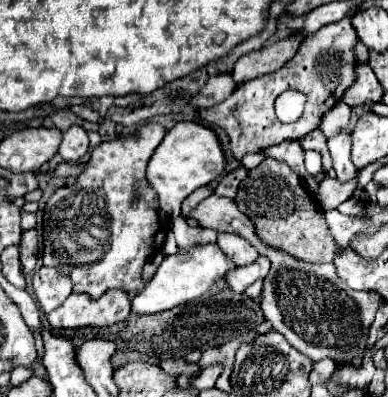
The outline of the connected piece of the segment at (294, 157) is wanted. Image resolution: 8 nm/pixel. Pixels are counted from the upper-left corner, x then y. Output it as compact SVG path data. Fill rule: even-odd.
M285 140L281 144L269 146L269 148L263 150L263 154L265 154L265 158L273 158L273 160L279 160L279 162L285 162L287 166L291 166L291 170L301 178L307 192L317 200L319 182L313 176L309 176L309 172L305 170L305 164L303 164L305 150L301 148L299 140Z

